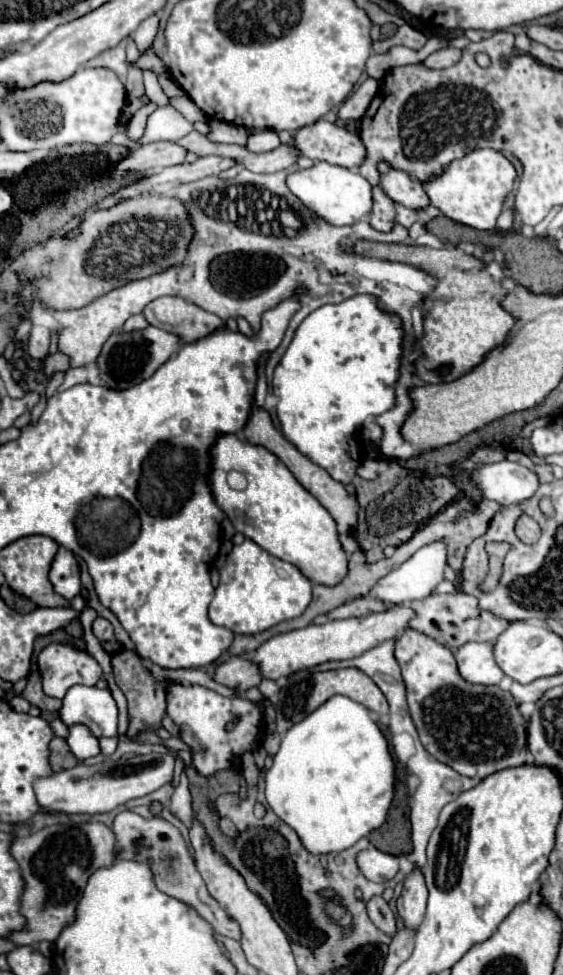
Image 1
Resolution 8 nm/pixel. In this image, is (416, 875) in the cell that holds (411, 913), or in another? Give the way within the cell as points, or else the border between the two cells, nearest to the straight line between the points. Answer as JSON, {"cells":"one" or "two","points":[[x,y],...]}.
{"cells":"one","points":[[409,911]]}

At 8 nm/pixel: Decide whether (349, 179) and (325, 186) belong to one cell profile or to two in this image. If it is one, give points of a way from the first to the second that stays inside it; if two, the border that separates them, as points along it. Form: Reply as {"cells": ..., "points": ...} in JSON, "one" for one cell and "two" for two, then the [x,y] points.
{"cells":"one","points":[[337,182]]}

